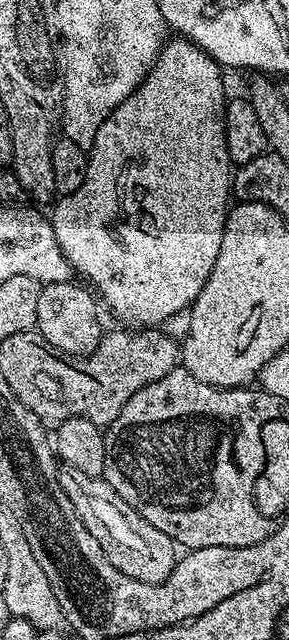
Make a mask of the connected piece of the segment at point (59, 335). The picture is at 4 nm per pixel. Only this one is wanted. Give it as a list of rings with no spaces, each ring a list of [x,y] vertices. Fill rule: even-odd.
[[[44,283],[40,286],[37,297],[35,327],[49,346],[68,357],[86,357],[93,354],[105,335],[105,330],[99,324],[100,304],[96,296],[86,286],[78,287],[77,283]]]

